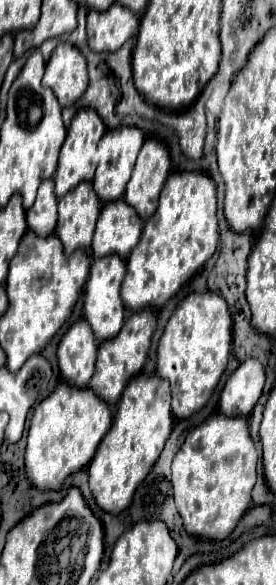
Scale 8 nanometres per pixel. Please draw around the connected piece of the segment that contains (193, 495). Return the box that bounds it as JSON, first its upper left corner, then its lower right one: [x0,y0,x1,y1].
[172,414,258,542]

